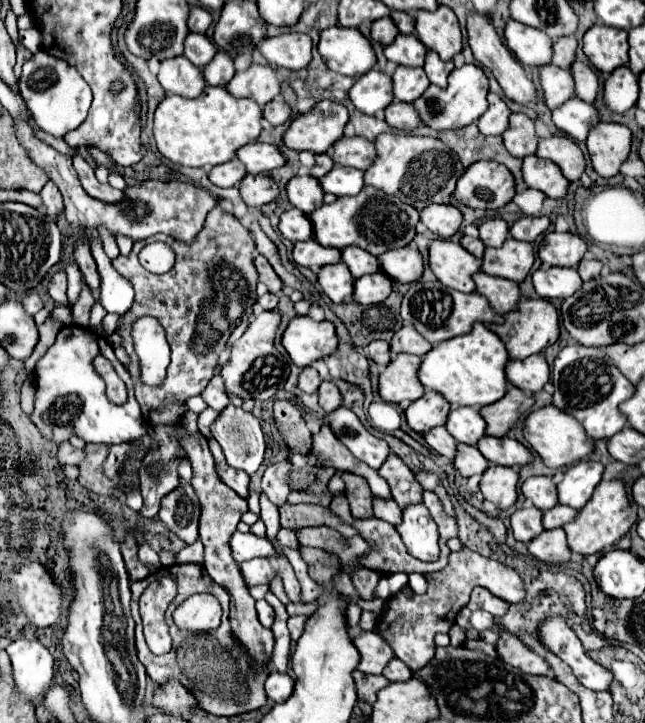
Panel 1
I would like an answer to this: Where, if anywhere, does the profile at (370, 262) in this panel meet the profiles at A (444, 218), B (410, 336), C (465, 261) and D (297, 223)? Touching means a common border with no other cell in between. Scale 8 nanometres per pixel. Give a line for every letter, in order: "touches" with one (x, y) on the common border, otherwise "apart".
A: apart
B: apart
C: apart
D: apart

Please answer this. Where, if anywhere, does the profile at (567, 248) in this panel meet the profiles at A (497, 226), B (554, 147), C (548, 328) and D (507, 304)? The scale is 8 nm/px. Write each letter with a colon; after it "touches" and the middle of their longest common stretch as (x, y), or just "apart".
A: apart
B: apart
C: apart
D: apart

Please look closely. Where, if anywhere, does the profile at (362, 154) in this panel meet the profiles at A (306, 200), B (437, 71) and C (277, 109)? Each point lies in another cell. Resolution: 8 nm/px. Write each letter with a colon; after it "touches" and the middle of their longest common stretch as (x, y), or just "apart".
A: apart
B: apart
C: apart

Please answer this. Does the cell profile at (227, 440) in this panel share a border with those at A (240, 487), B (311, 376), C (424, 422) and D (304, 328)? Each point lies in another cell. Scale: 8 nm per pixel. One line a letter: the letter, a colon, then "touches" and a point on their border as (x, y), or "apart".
A: touches (226, 459)
B: apart
C: apart
D: apart

